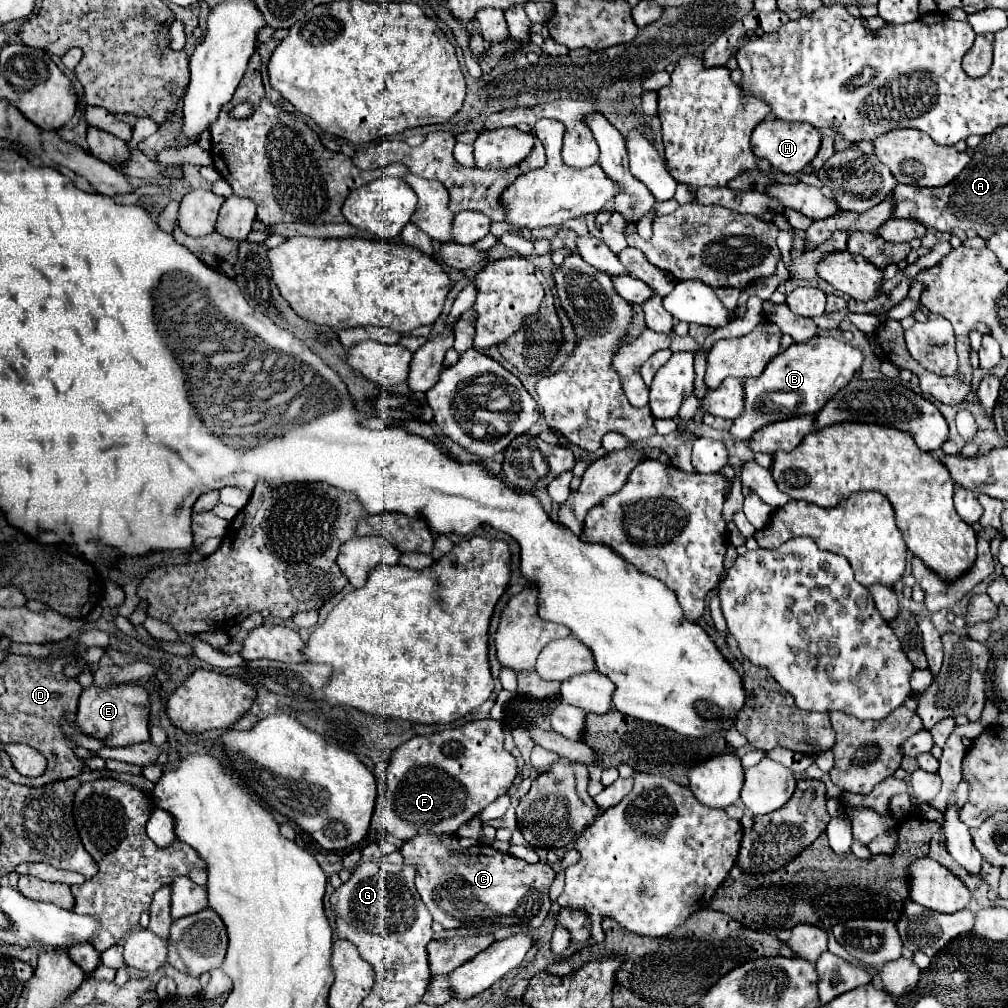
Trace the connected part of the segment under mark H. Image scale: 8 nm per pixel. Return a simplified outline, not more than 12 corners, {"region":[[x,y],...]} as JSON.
{"region":[[768,117],[754,129],[754,155],[800,173],[820,149],[808,123]]}

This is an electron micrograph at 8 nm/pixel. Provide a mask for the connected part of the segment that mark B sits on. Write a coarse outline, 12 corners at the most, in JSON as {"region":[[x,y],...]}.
{"region":[[834,337],[790,345],[744,379],[730,435],[818,413],[864,355]]}

